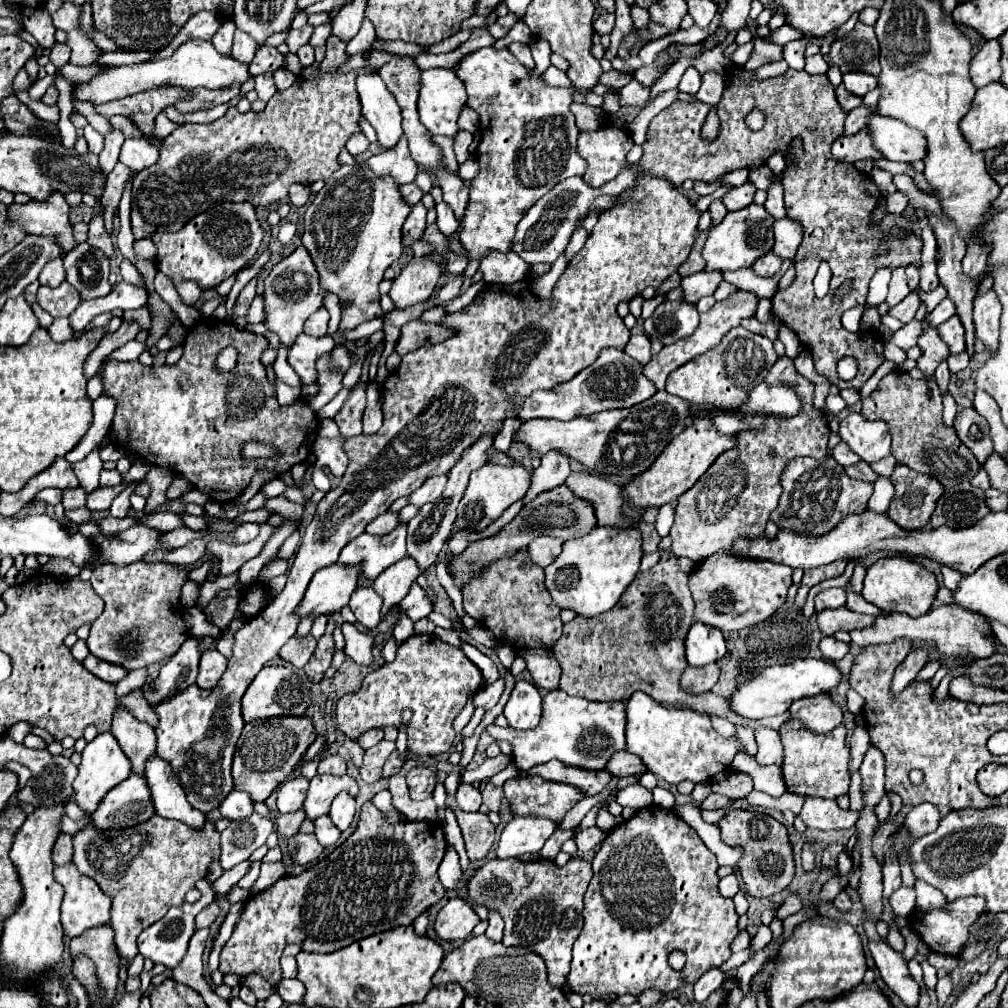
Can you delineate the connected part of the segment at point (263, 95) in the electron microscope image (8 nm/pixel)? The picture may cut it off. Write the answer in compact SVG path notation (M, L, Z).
M267 72L267 74L255 76L255 90L257 90L257 94L259 94L259 100L269 102L269 98L277 92L275 82L273 82L273 74Z

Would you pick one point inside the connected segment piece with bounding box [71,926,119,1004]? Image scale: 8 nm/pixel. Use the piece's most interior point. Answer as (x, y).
(97, 943)

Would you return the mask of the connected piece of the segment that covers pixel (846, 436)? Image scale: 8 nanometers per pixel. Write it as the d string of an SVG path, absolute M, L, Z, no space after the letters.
M849 414L839 424L839 434L847 446L867 464L889 456L889 426L881 420L865 420L861 414Z

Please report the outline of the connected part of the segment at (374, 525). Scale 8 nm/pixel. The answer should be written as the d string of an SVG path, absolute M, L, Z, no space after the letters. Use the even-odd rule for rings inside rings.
M387 511L369 522L365 532L375 534L375 536L385 536L385 534L393 532L393 528L397 528L397 524L399 524L399 514L397 512Z

